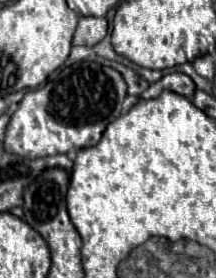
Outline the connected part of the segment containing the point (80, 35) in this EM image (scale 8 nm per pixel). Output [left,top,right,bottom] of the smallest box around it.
[73,18,107,46]

